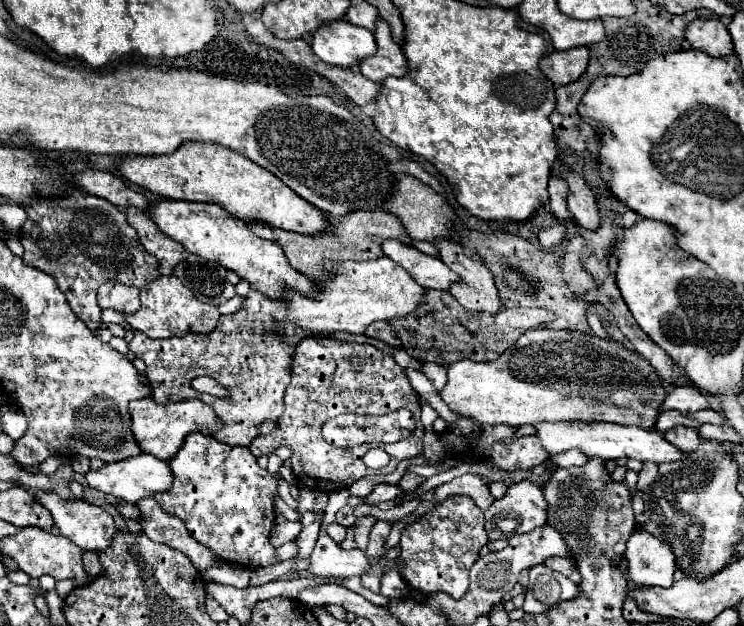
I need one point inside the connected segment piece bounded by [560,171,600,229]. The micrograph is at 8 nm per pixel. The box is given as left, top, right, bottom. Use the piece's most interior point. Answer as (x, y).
(581, 203)

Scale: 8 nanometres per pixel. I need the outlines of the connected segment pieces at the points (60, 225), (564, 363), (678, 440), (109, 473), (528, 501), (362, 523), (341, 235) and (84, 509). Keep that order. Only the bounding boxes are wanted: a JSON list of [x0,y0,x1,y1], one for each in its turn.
[[22,189,160,331],[440,329,668,431],[664,427,698,451],[86,453,172,503],[484,481,546,539],[354,517,376,550],[274,211,412,279],[36,491,118,553]]

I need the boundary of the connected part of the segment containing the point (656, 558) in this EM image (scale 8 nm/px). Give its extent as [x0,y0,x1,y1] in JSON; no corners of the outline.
[626,527,674,587]

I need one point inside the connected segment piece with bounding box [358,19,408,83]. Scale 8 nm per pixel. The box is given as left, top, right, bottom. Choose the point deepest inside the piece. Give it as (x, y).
(388, 60)

